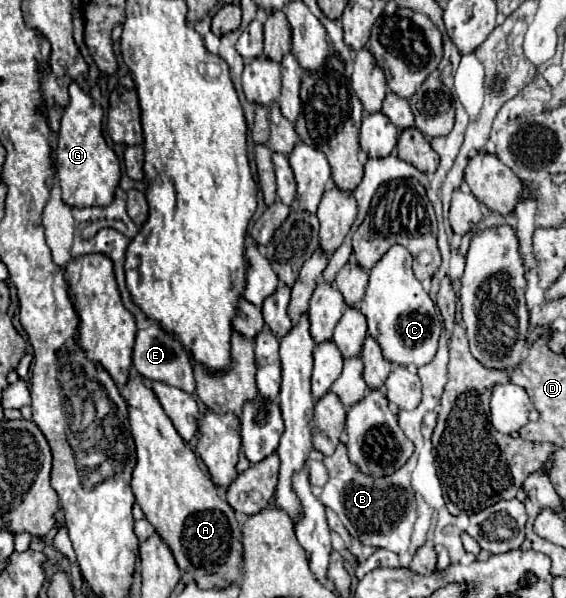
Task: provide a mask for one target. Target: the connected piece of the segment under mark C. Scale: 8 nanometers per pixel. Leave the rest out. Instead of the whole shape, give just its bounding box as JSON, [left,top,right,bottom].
[359,246,443,368]

